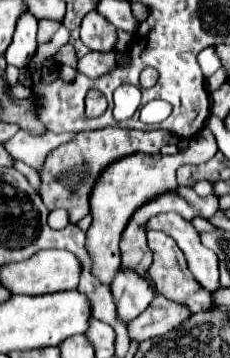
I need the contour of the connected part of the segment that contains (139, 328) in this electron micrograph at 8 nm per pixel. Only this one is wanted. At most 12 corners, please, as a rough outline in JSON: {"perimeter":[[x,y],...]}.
{"perimeter":[[158,295],[128,325],[130,341],[178,327],[192,313]]}

